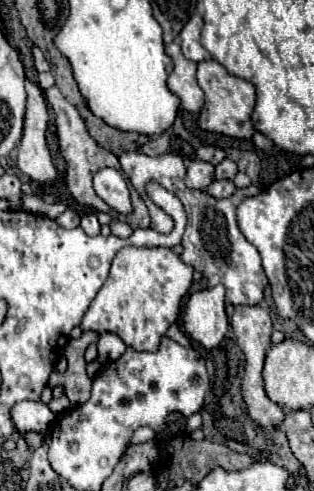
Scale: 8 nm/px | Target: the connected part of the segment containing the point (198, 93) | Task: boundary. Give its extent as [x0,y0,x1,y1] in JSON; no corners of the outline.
[166,38,204,112]

